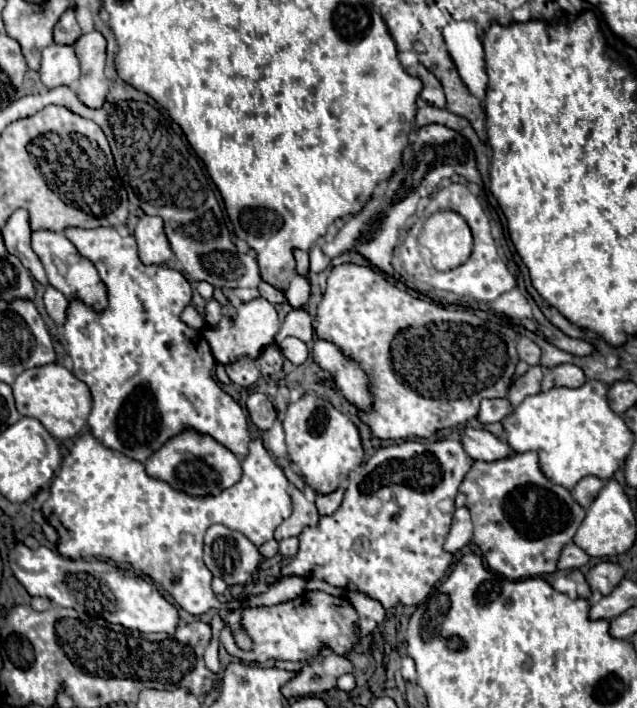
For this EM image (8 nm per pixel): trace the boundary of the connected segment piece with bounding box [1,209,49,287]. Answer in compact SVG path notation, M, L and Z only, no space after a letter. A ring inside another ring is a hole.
M17 209L5 223L3 231L3 241L7 251L11 251L11 255L15 255L29 271L31 275L41 283L41 285L49 285L43 265L39 261L39 257L33 253L31 245L29 245L29 237L31 237L31 227L29 227L29 215L25 209Z

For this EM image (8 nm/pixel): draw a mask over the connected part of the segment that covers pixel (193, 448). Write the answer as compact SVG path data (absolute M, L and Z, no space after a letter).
M191 429L169 439L157 453L153 453L145 463L147 475L153 479L163 479L177 491L195 497L219 495L227 487L233 487L241 479L241 461L223 445L211 437L203 437Z

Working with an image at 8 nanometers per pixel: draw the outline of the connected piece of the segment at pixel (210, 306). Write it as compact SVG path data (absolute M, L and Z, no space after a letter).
M211 299L207 303L207 307L205 307L205 321L207 321L207 325L215 325L219 321L219 317L221 317L221 311L223 311L223 307L215 299Z

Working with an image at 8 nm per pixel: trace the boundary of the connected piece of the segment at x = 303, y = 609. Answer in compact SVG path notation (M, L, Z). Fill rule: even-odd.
M305 591L291 601L283 601L273 607L255 607L245 609L243 625L249 631L255 647L253 651L243 651L235 645L229 631L221 631L221 645L229 655L245 663L265 663L269 659L287 659L287 661L307 661L319 651L321 645L329 645L337 655L347 655L359 643L359 617L353 605L345 597L333 597L323 591Z

